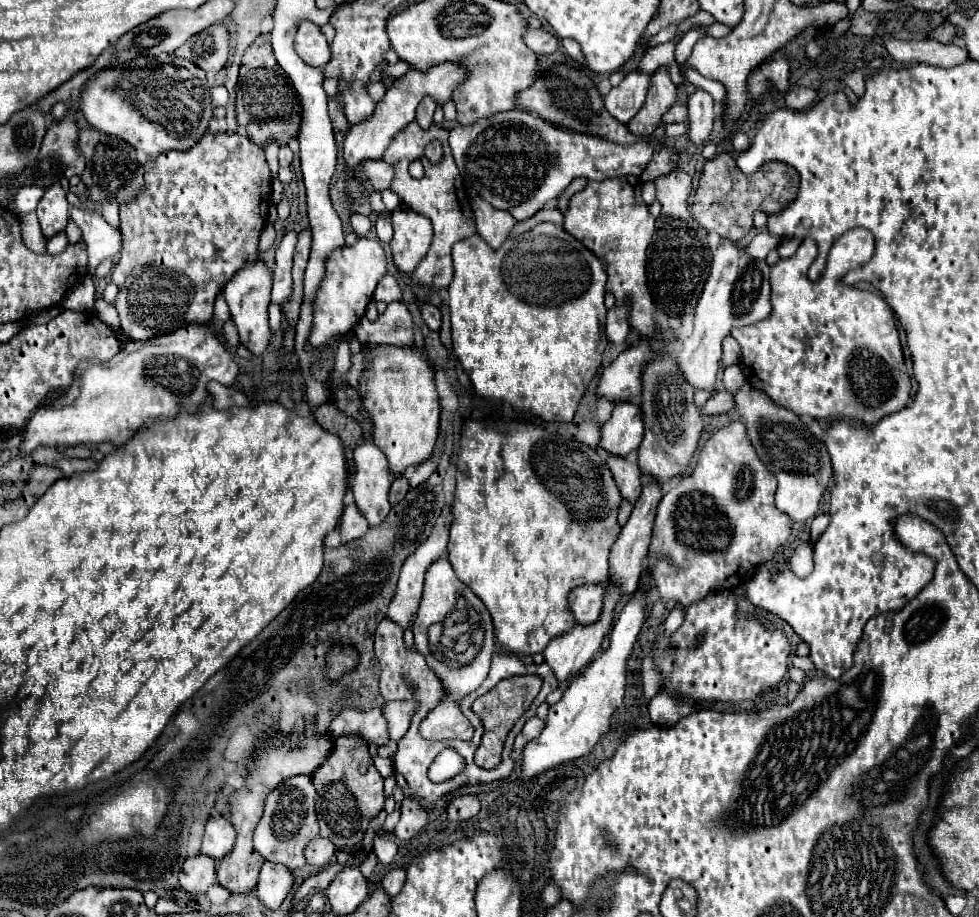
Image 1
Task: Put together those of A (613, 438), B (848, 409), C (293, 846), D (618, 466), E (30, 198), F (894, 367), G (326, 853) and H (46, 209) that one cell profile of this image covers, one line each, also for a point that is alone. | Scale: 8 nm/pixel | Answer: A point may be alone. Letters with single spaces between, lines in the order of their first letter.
A
B F
C
D
E
G
H

